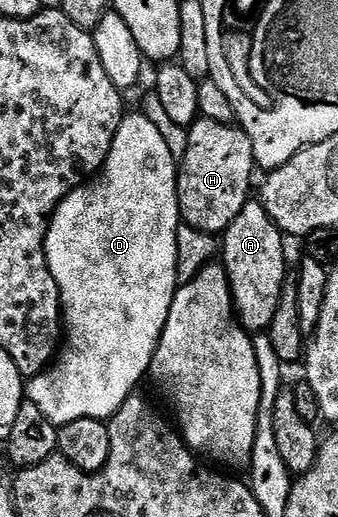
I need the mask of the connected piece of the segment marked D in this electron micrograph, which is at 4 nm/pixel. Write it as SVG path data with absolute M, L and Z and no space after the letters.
M143 113L127 114L118 126L100 177L68 193L50 217L46 260L60 289L64 338L50 366L29 380L28 399L55 425L80 418L110 420L129 395L135 394L134 386L147 378L174 292L180 286L176 273L178 175L179 164L168 151L160 130Z

